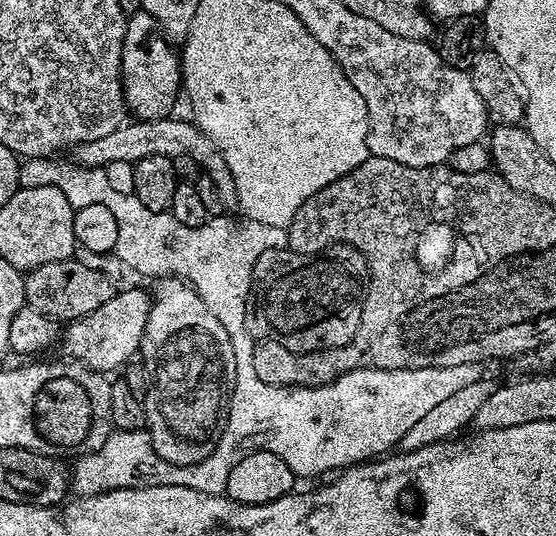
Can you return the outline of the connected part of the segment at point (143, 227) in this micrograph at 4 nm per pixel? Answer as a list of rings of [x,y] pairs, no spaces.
[[[59,158],[24,159],[19,166],[19,187],[57,186],[65,198],[69,198],[71,207],[79,209],[97,203],[105,206],[114,215],[117,222],[117,242],[114,249],[128,266],[134,266],[144,278],[178,277],[186,280],[196,294],[203,299],[205,306],[213,310],[213,318],[225,326],[225,334],[229,334],[233,354],[237,362],[237,378],[235,389],[231,395],[231,407],[225,417],[225,427],[215,445],[213,454],[200,464],[177,466],[165,462],[153,448],[150,435],[143,430],[115,430],[105,442],[105,446],[96,452],[78,457],[73,464],[73,488],[80,497],[96,496],[102,492],[112,492],[122,488],[144,488],[145,486],[189,486],[193,490],[201,490],[214,496],[226,493],[230,471],[250,452],[272,452],[277,454],[293,470],[296,477],[323,476],[326,472],[349,468],[364,462],[370,462],[384,454],[390,453],[399,443],[399,439],[433,406],[440,405],[445,398],[452,396],[457,390],[481,378],[480,365],[461,364],[445,368],[414,368],[413,370],[377,370],[376,368],[358,368],[352,372],[341,374],[333,382],[322,384],[316,388],[282,388],[269,382],[261,382],[257,378],[257,370],[253,370],[253,350],[257,343],[247,329],[247,310],[251,294],[251,271],[267,248],[286,248],[287,229],[277,226],[265,226],[255,220],[247,220],[238,224],[230,220],[227,214],[212,216],[201,226],[181,226],[170,211],[154,212],[133,196],[126,196],[113,190],[105,178],[103,168],[84,168],[74,162],[62,164]]]

